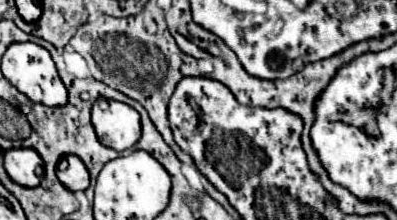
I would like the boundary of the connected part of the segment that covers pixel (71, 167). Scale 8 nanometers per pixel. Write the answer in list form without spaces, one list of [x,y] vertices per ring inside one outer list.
[[[67,155],[67,169],[57,169],[57,177],[69,191],[85,191],[89,187],[89,171],[77,155]]]

